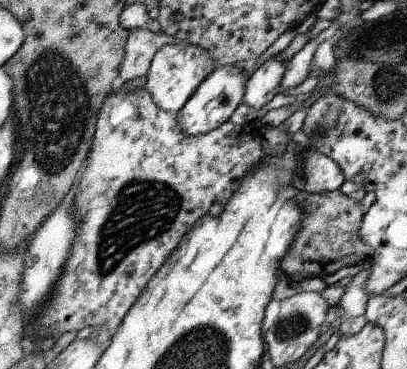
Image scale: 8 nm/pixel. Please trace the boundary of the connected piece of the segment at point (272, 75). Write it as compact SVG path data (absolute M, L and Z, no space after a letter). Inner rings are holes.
M280 54L265 61L246 81L242 103L247 107L259 111L281 93L280 84L289 60L283 60Z

